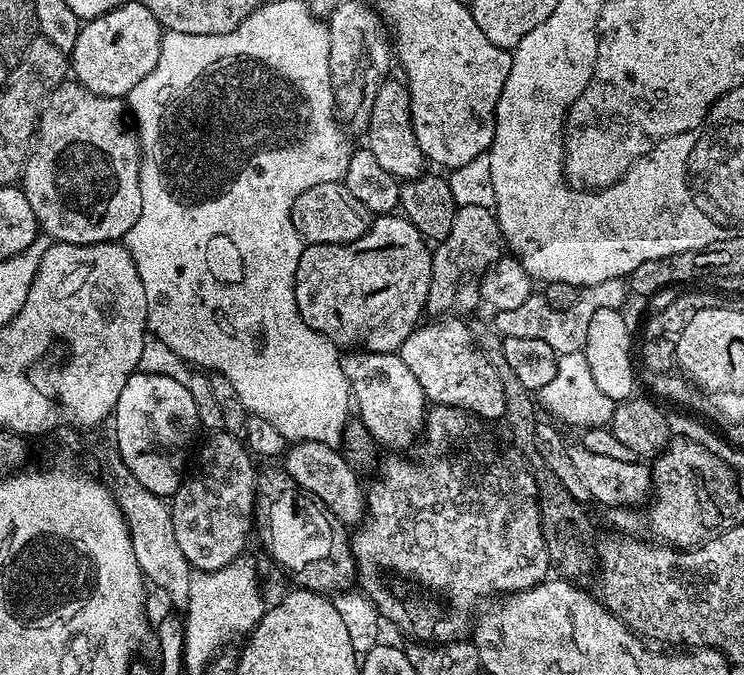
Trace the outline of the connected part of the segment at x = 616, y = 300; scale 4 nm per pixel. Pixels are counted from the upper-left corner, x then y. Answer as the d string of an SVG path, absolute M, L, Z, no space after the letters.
M623 279L607 280L601 284L591 284L589 288L583 289L578 302L574 302L570 310L563 312L554 310L554 306L550 306L550 302L546 302L542 294L534 294L526 298L526 302L522 302L522 306L517 306L514 310L502 310L495 313L494 328L501 337L538 338L538 342L546 342L546 346L550 346L550 350L554 350L560 356L583 352L589 333L590 318L604 307L623 309L624 299L629 299L629 296L630 289Z

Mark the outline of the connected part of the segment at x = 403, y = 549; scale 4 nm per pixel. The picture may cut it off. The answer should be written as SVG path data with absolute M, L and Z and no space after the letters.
M438 404L429 407L426 412L426 419L424 421L424 426L422 429L422 441L424 440L424 445L420 448L420 457L417 460L403 460L403 455L400 454L388 454L388 457L383 457L382 463L379 465L378 473L380 472L380 477L371 485L370 483L366 488L366 519L355 529L356 532L353 536L350 536L350 543L352 545L352 556L356 560L356 578L358 581L359 591L363 592L369 600L375 604L377 610L380 612L381 617L385 621L388 620L392 624L397 624L404 632L409 632L412 635L411 639L416 642L427 642L433 646L443 646L445 644L452 643L453 640L465 639L473 631L474 628L474 613L477 611L476 608L476 596L496 596L492 598L500 598L505 594L511 594L513 592L524 592L527 588L533 588L536 584L542 583L544 580L549 579L550 572L548 572L548 566L550 567L550 559L547 554L546 542L542 538L542 526L540 524L540 514L539 514L539 502L537 500L537 491L535 478L533 476L533 469L529 467L526 463L525 457L516 450L509 450L510 452L503 452L490 437L484 433L485 425L481 423L477 417L464 411L463 407L455 408L449 404Z

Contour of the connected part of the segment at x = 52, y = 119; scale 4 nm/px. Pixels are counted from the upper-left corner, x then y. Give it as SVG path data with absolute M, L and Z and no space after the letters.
M75 79L58 85L40 111L34 143L24 163L22 187L39 231L61 244L106 244L127 237L130 226L142 214L140 141L126 115L126 104L115 96L88 92Z

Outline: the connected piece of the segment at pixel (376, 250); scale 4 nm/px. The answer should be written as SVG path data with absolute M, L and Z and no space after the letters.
M380 214L371 228L349 244L309 244L298 258L294 282L296 309L306 326L345 349L396 352L421 323L432 290L432 252L424 235L400 214Z

